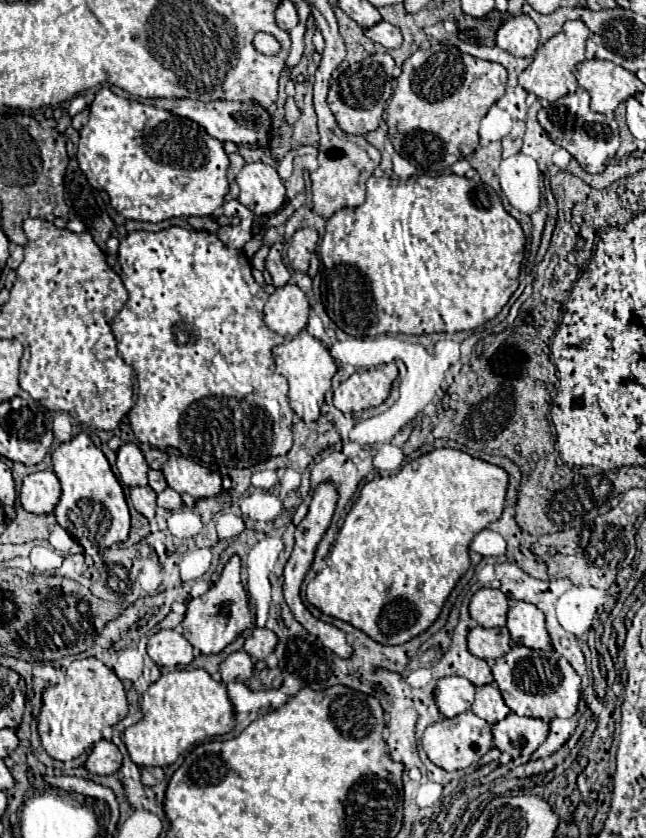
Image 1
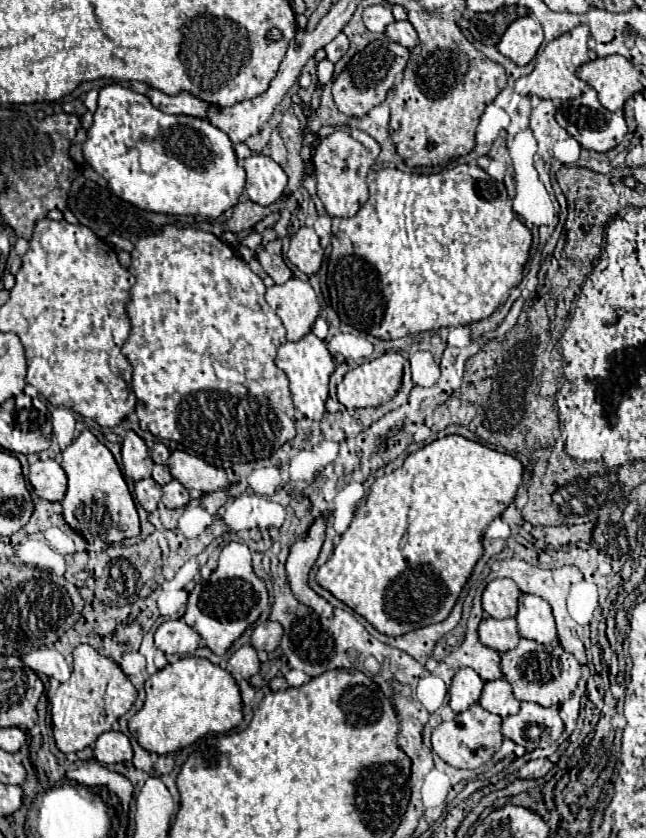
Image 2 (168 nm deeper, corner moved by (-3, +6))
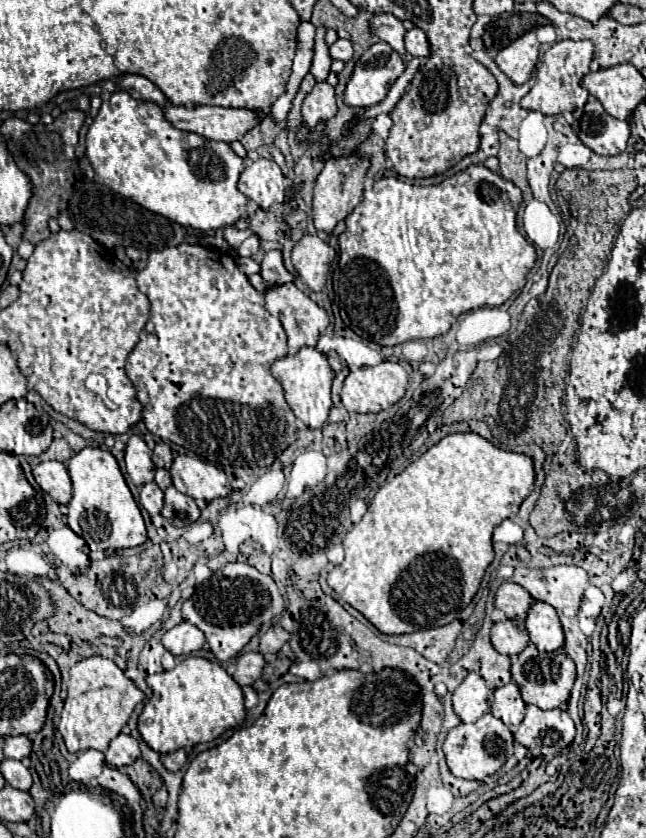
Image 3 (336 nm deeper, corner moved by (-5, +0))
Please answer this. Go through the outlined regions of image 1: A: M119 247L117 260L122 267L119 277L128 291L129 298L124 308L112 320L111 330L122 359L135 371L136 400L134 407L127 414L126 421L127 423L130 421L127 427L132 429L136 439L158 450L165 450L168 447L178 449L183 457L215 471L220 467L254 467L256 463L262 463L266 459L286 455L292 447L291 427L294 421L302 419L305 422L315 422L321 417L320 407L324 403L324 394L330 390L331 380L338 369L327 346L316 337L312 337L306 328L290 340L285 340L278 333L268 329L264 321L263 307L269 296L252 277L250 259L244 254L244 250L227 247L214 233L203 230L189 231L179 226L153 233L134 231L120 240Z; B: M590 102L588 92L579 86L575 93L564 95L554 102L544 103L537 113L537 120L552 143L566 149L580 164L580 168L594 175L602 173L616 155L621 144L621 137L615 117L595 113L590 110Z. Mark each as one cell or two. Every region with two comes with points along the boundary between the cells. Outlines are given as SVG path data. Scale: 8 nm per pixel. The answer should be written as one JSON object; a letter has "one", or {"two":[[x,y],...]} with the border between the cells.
{"A":{"two":[[285,341],[276,345],[271,355],[275,369],[287,381],[288,404],[296,418]]},"B":"one"}

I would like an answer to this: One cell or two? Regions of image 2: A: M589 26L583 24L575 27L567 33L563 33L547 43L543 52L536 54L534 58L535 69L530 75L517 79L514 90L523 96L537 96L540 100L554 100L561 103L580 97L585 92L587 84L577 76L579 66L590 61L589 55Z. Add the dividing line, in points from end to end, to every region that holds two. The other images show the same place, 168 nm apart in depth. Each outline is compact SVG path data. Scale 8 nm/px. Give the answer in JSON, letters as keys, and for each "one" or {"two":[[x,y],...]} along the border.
{"A":"one"}

